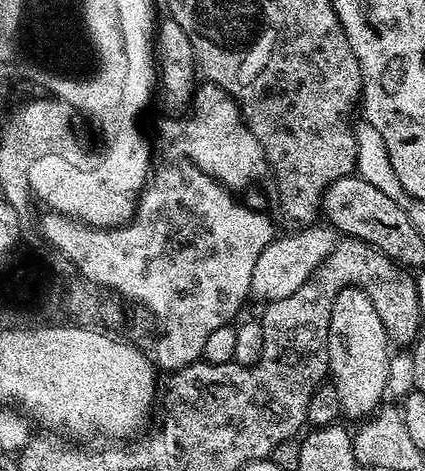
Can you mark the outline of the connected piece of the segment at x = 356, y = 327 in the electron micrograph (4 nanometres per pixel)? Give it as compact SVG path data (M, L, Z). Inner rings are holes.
M360 288L340 290L336 302L332 302L328 322L328 376L340 400L343 417L369 417L383 403L391 355L384 322L380 322L380 314L376 314L368 294Z

